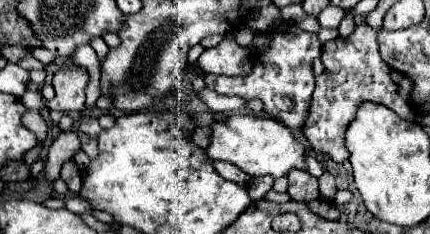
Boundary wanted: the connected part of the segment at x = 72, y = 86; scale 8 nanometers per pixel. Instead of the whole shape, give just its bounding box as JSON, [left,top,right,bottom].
[47,64,89,112]

